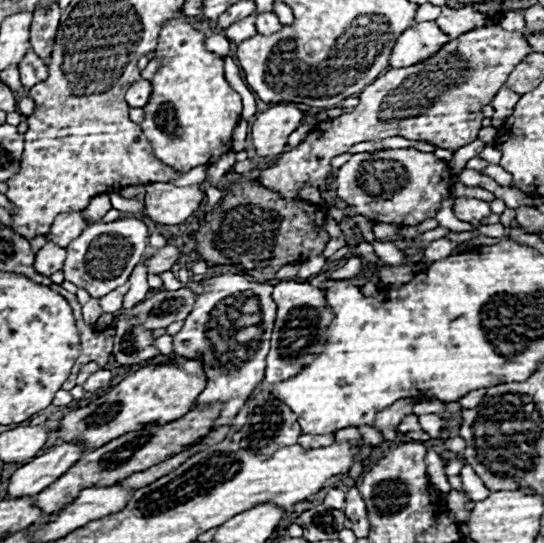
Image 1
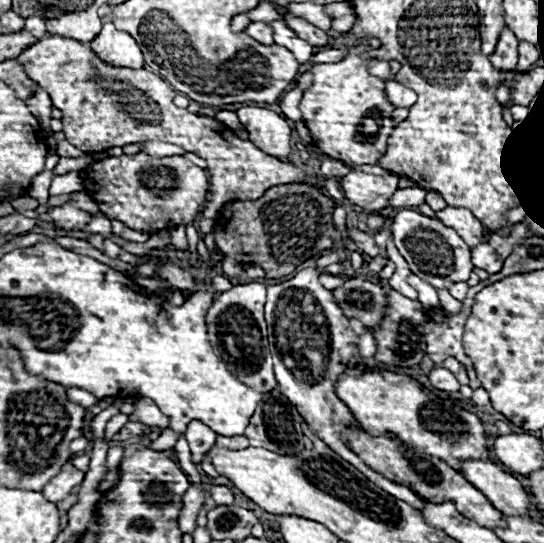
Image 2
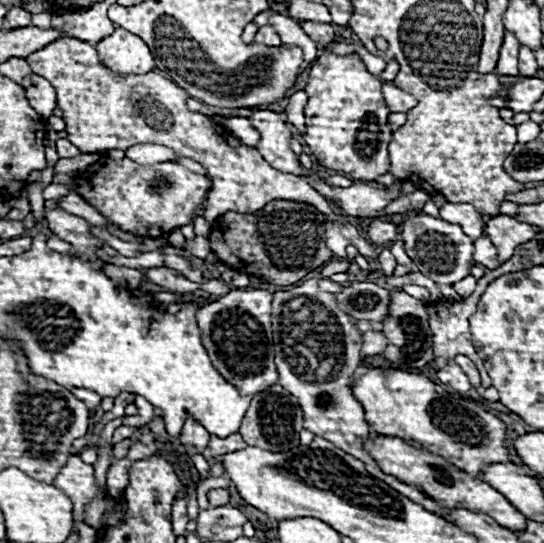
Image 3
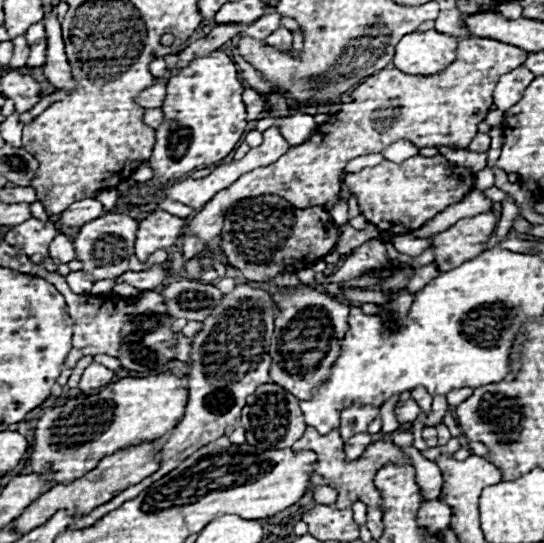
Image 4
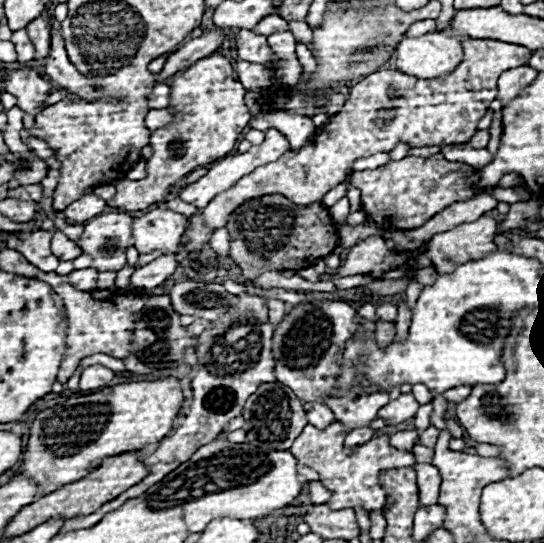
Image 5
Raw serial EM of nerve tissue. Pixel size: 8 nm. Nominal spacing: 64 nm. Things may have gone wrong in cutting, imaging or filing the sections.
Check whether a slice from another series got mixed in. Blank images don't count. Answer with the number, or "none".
none

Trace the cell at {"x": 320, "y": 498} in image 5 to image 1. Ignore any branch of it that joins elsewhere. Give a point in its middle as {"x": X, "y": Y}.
{"x": 335, "y": 498}

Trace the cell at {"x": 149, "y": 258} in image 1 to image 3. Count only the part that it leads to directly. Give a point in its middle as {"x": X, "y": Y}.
{"x": 105, "y": 112}

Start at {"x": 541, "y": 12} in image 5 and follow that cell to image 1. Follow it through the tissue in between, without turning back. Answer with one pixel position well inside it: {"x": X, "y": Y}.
{"x": 537, "y": 19}

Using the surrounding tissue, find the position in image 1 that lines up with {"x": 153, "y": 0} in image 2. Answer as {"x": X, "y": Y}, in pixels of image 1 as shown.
{"x": 379, "y": 1}

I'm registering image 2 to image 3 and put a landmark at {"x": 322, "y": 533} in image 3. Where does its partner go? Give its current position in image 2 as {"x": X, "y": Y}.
{"x": 326, "y": 536}

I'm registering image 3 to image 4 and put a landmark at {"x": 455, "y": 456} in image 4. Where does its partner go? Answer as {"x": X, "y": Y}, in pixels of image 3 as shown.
{"x": 94, "y": 455}

